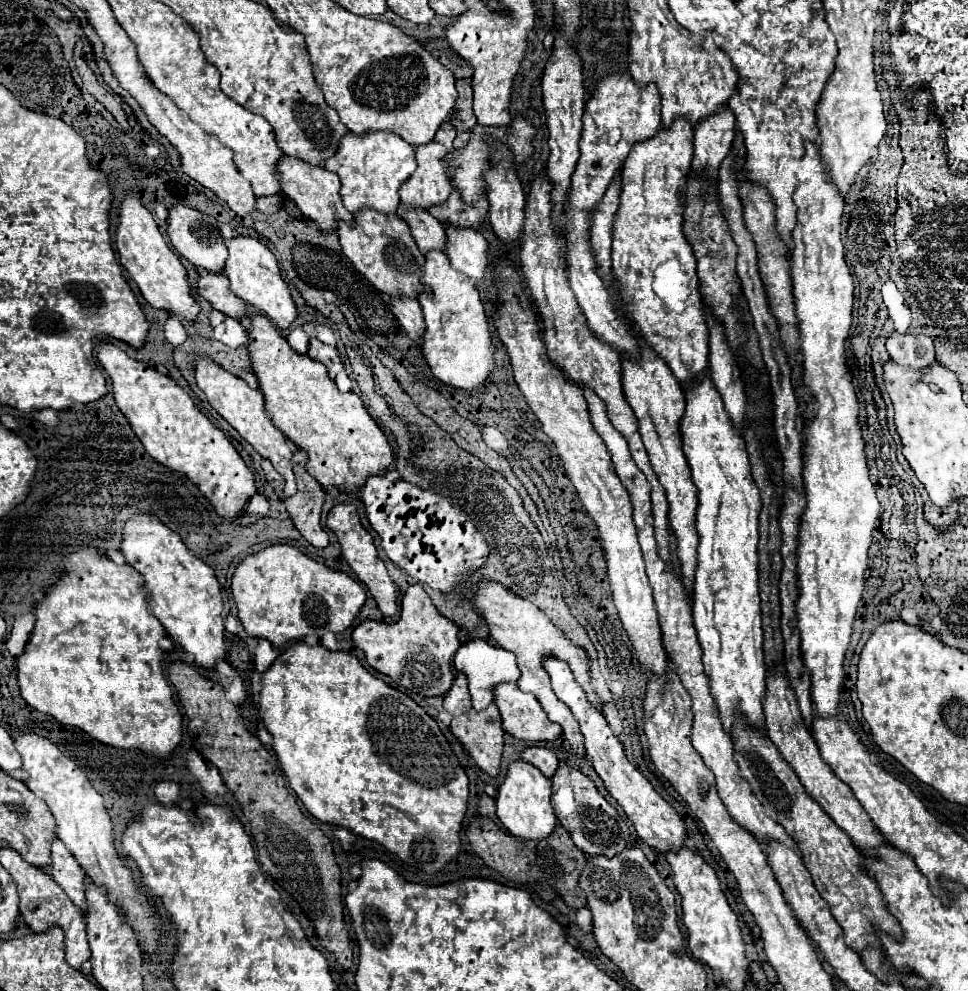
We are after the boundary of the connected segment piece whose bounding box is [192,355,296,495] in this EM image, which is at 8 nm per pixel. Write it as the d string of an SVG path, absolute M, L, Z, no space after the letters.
M196 355L192 359L194 365L194 373L196 373L196 383L198 387L206 393L210 405L264 457L270 459L272 465L276 467L276 471L284 477L286 485L284 485L284 493L286 495L294 495L296 493L296 481L294 481L294 471L292 471L292 451L294 445L288 441L288 437L268 419L266 411L264 411L264 397L258 389L252 389L244 379L232 375L230 371L226 371L224 367L220 367L216 361L204 357L204 355Z

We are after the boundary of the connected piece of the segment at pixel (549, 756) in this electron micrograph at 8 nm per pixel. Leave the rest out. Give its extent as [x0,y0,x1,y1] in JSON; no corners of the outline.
[522,747,558,777]

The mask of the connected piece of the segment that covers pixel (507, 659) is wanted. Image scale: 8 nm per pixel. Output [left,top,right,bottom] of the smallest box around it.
[454,639,520,711]

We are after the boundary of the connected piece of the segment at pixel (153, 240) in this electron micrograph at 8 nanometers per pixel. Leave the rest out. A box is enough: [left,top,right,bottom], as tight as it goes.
[116,191,200,321]

